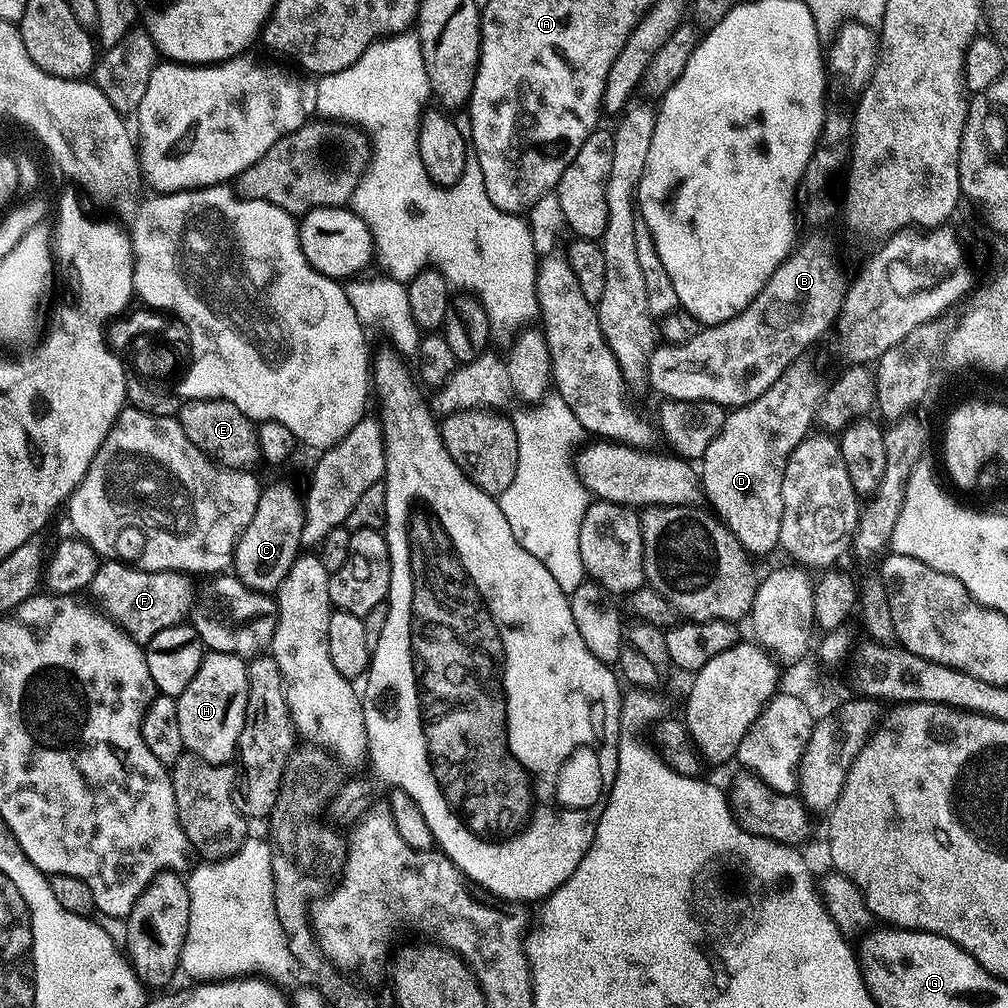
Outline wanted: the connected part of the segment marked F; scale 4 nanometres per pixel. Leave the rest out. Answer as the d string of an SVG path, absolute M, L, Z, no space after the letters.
M110 558L101 563L92 579L90 592L102 604L103 611L112 617L137 644L146 646L158 632L183 623L196 601L196 589L187 573L174 571L142 571Z

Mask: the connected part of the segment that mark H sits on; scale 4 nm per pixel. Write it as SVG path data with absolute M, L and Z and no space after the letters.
M205 651L194 678L176 697L178 726L182 729L185 749L211 764L229 763L237 755L238 738L245 724L247 697L248 666L245 657Z

